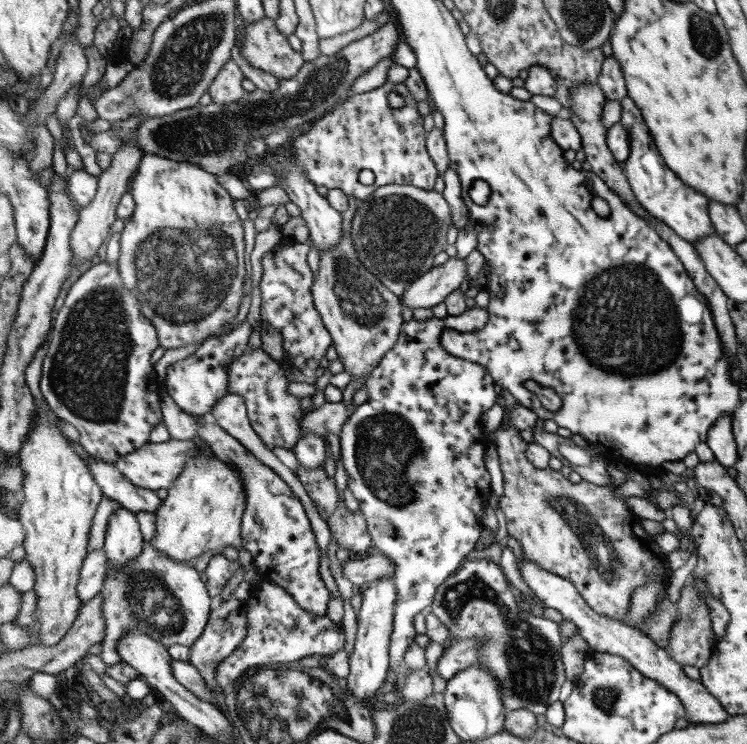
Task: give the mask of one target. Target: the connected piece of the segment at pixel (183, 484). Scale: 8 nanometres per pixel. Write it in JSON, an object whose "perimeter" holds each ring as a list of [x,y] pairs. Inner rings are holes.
{"perimeter":[[[209,451],[201,457],[195,457],[183,467],[183,472],[174,485],[168,489],[164,503],[156,512],[156,533],[152,545],[177,562],[189,562],[209,550],[214,555],[223,554],[227,546],[232,546],[237,550],[244,548],[242,520],[246,512],[247,499],[246,486],[238,470],[230,466],[226,460],[219,459]]]}

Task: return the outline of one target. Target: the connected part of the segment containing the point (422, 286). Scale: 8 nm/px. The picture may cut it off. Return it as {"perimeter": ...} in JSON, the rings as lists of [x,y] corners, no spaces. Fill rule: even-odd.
{"perimeter":[[[450,258],[445,264],[431,269],[418,278],[405,293],[402,304],[410,309],[431,309],[461,288],[467,280],[467,268],[464,259]]]}

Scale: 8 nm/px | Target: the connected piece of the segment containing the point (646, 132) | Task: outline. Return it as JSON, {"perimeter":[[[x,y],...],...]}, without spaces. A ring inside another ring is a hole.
{"perimeter":[[[630,96],[622,100],[620,123],[626,128],[631,142],[631,154],[624,162],[626,176],[638,202],[655,218],[670,226],[674,232],[691,244],[702,242],[717,234],[710,217],[710,200],[703,193],[689,187],[664,162],[656,145],[654,135],[645,122],[641,109]]]}

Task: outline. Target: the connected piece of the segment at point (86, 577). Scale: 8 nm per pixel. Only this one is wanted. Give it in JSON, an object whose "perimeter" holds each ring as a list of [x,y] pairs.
{"perimeter":[[[99,549],[91,551],[86,556],[82,568],[82,580],[78,586],[83,605],[103,589],[106,582],[106,572],[108,572],[108,559],[108,555],[99,552]]]}

